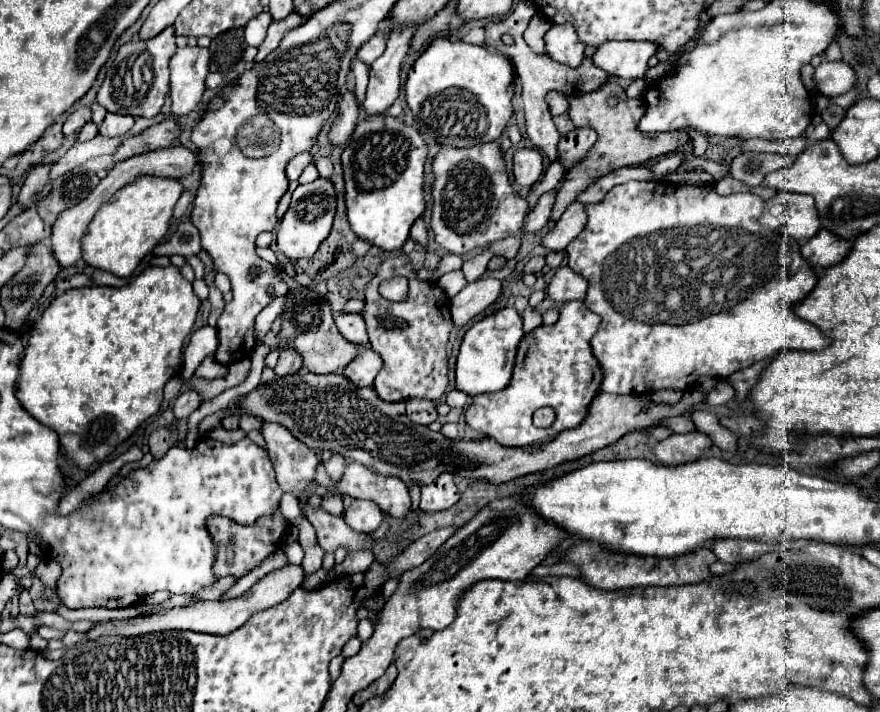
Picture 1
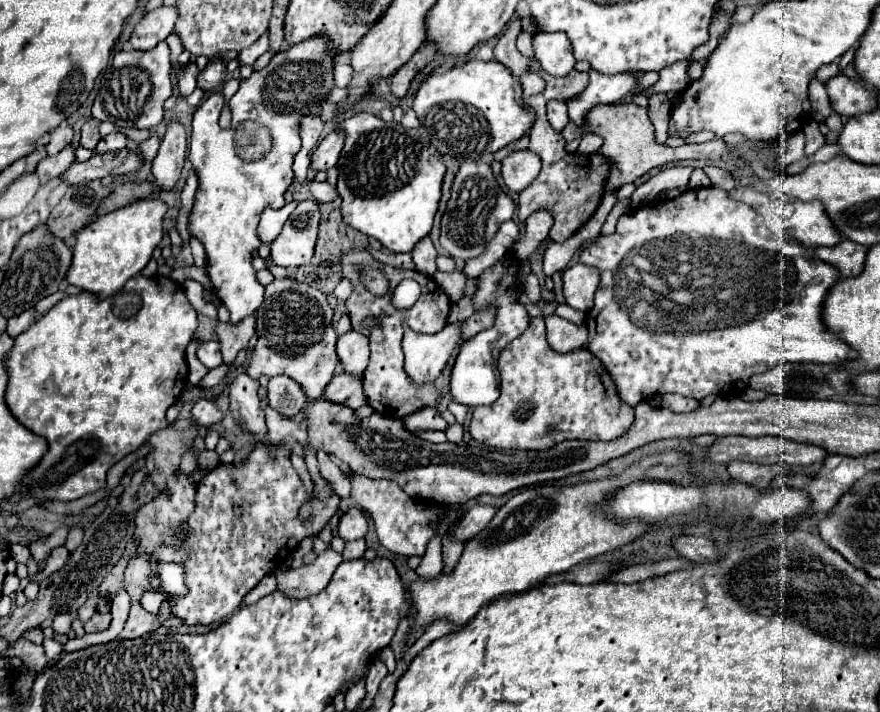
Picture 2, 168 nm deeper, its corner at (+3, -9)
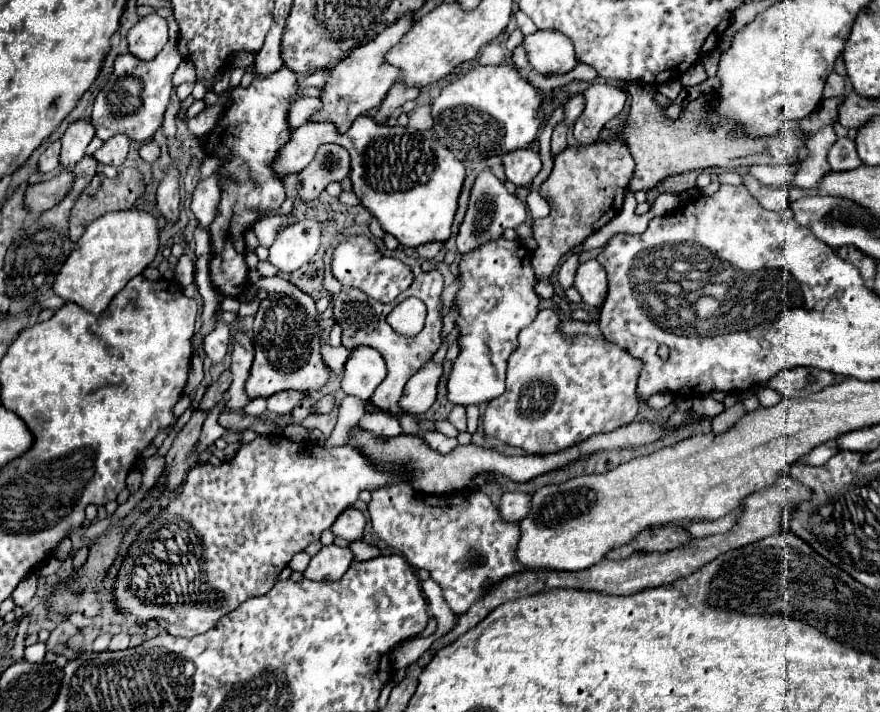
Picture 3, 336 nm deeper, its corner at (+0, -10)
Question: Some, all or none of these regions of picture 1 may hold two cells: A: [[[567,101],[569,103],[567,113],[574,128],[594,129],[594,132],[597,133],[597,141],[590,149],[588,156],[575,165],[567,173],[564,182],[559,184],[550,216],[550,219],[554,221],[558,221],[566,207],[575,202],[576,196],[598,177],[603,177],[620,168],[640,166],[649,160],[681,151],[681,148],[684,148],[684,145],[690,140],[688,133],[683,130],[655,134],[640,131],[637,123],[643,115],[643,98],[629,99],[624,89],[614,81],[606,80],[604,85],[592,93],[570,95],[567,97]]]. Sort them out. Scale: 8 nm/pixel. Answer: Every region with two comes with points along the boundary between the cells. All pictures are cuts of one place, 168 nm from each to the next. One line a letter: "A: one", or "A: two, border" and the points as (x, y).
A: one

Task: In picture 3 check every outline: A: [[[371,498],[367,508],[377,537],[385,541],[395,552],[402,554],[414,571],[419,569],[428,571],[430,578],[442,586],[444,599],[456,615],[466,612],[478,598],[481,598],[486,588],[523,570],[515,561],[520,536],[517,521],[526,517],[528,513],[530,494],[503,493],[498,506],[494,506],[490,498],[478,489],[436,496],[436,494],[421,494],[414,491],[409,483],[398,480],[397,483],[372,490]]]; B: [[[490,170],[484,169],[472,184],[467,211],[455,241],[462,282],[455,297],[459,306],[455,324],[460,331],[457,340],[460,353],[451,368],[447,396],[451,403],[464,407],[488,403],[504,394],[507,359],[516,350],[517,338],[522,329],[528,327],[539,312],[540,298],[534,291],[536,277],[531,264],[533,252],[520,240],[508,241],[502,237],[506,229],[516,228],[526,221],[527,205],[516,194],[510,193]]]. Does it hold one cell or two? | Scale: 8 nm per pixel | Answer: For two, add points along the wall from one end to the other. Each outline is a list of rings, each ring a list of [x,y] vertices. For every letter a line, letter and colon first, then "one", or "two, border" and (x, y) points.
A: two, border (497, 506), (497, 513), (503, 520), (516, 522)
B: two, border (501, 237), (499, 236), (490, 242), (486, 242), (459, 257)

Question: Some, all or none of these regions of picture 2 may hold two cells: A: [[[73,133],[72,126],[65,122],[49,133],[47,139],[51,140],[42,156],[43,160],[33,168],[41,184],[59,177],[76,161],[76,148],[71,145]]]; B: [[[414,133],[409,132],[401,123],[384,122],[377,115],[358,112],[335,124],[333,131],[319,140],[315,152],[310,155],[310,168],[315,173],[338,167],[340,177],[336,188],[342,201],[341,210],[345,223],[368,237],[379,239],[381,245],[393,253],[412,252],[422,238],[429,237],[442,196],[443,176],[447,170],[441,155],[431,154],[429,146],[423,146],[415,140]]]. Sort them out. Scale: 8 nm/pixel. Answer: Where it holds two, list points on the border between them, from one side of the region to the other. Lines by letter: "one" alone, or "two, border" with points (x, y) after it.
A: two, border (70, 145), (65, 145), (57, 153), (45, 155)
B: two, border (333, 131), (339, 130), (344, 136), (337, 165)

